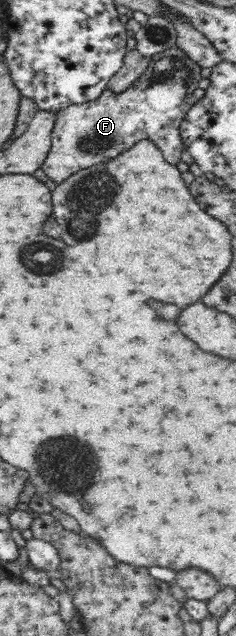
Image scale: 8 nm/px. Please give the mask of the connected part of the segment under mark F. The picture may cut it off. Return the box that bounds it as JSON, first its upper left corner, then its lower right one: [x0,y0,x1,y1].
[41,46,202,184]

